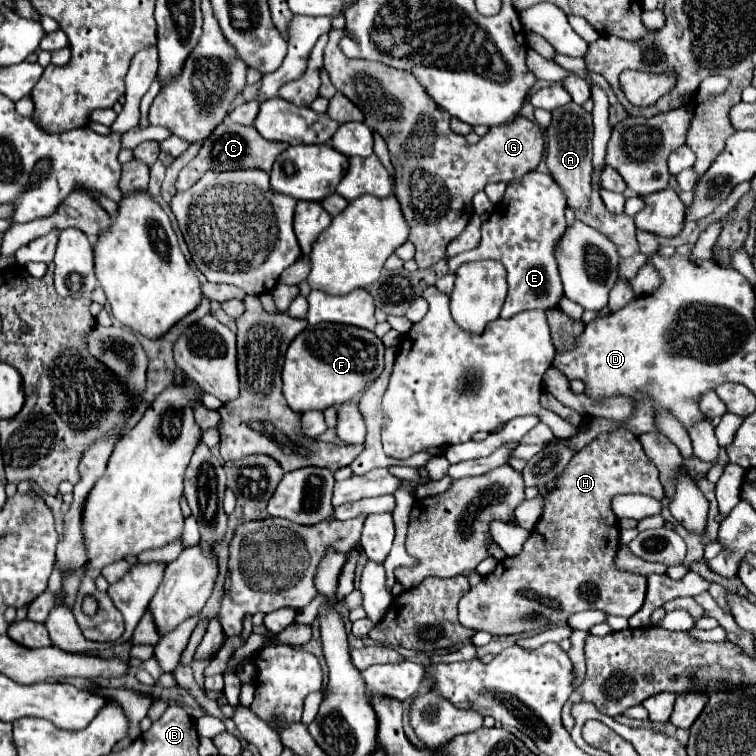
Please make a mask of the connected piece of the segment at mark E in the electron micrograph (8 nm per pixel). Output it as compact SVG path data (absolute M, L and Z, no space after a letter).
M529 173L523 179L509 183L505 197L495 205L493 213L481 227L481 243L449 259L451 273L467 261L495 259L507 269L509 293L501 309L501 317L513 317L527 309L559 309L563 299L563 285L559 279L559 267L555 259L555 243L563 237L565 223L565 197L551 175Z

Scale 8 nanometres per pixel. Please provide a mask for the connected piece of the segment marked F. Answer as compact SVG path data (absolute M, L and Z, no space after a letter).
M317 323L301 331L289 345L283 365L283 395L293 411L327 409L353 401L383 371L383 341L363 327Z

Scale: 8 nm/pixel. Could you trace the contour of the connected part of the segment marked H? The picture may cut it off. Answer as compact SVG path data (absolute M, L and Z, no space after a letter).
M611 431L607 435L599 435L599 439L593 439L587 447L575 453L575 457L561 473L559 483L553 489L543 487L541 493L545 495L543 515L535 525L531 537L527 539L523 551L515 557L505 557L503 561L499 561L497 569L485 575L481 583L477 587L471 587L471 591L459 601L459 621L465 627L475 631L489 631L493 635L511 635L511 633L523 633L531 629L541 629L551 623L557 625L567 621L567 625L571 625L573 629L589 631L595 623L605 621L603 611L611 615L631 617L641 609L645 599L647 579L643 575L621 573L613 567L613 555L619 545L619 521L611 513L611 495L645 493L645 495L659 495L659 499L665 497L663 485L659 481L659 471L645 455L639 439L629 431Z

